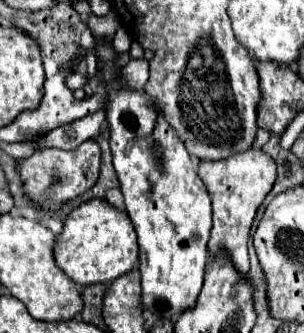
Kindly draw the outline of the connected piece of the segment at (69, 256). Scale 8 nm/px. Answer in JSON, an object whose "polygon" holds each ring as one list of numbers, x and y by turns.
{"polygon":[[93,198,73,208,63,222,63,232,53,248,55,264,75,284,107,284,127,274,137,262,137,238,127,212,113,208,101,198]]}

